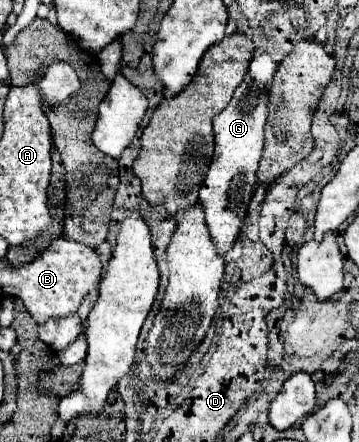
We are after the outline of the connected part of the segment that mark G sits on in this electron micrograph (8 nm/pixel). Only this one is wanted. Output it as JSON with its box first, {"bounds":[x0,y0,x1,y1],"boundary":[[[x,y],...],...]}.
{"bounds":[198,81,270,253],"boundary":[[[242,81],[228,107],[214,117],[214,135],[216,149],[206,173],[206,179],[200,187],[198,203],[206,211],[206,223],[210,227],[212,241],[216,243],[220,253],[232,249],[238,239],[240,227],[246,219],[248,203],[256,185],[256,169],[262,159],[264,149],[264,125],[268,117],[268,95],[270,87],[260,81]]]}

